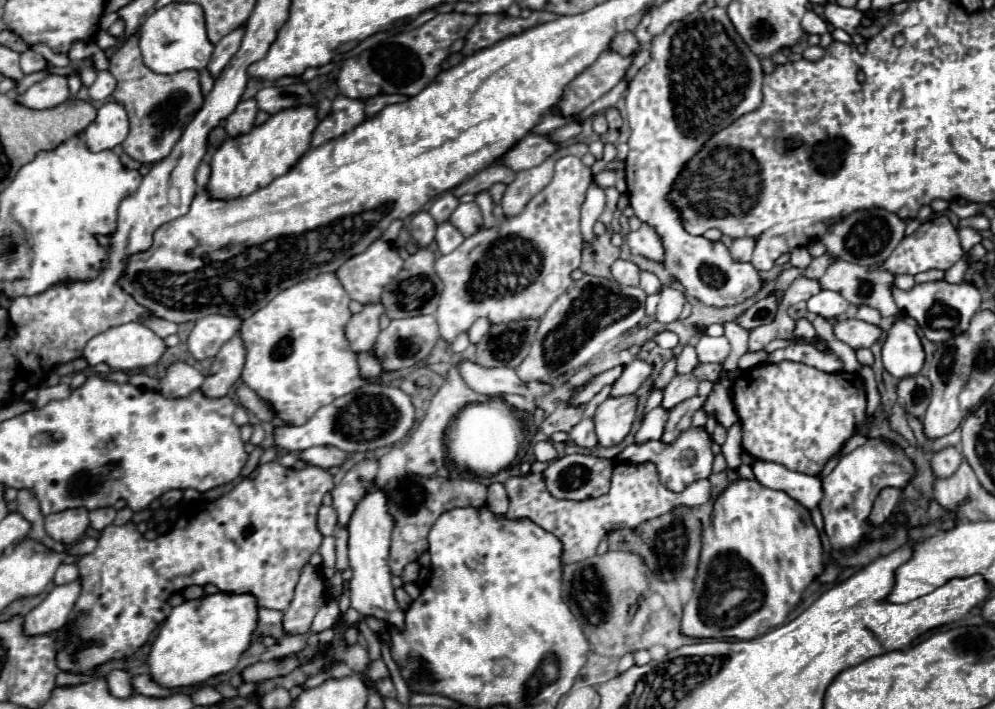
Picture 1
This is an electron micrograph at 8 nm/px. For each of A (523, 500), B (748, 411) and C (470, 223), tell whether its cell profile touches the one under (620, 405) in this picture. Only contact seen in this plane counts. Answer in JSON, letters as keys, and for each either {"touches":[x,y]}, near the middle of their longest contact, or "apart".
{"A":"apart","B":"apart","C":"apart"}

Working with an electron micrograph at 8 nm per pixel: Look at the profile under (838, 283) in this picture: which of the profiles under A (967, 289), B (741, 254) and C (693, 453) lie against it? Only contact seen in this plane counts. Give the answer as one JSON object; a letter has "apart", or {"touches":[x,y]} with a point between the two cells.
{"A":{"touches":[895,302]},"B":"apart","C":"apart"}

